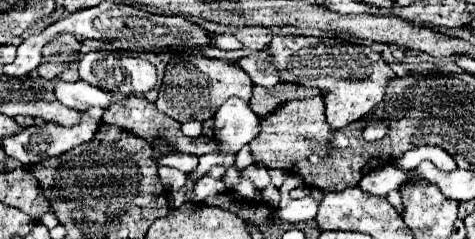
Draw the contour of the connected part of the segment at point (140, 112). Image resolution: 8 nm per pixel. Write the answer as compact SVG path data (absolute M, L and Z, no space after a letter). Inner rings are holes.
M128 96L128 98L122 98L122 100L116 100L112 102L112 106L108 106L104 110L104 118L102 118L106 124L116 124L132 134L136 134L138 138L144 138L148 144L154 142L154 138L160 138L164 142L168 142L168 146L172 146L176 152L186 152L186 154L194 154L194 156L202 156L202 154L208 154L216 148L216 140L210 140L210 142L204 142L204 138L188 138L182 134L180 130L180 124L172 118L168 118L166 114L162 114L160 110L156 110L156 106L152 102L148 102L144 96Z

